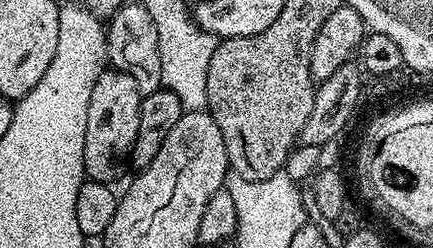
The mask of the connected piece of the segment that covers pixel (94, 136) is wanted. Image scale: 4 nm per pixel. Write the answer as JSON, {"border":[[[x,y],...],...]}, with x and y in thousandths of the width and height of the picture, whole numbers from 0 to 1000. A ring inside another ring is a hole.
{"border":[[[247,282],[229,331],[219,331],[219,363],[210,363],[210,427],[201,427],[196,528],[196,685],[203,722],[259,730],[259,710],[279,677],[279,641],[305,617],[312,540],[321,524],[328,383],[303,298]]]}

